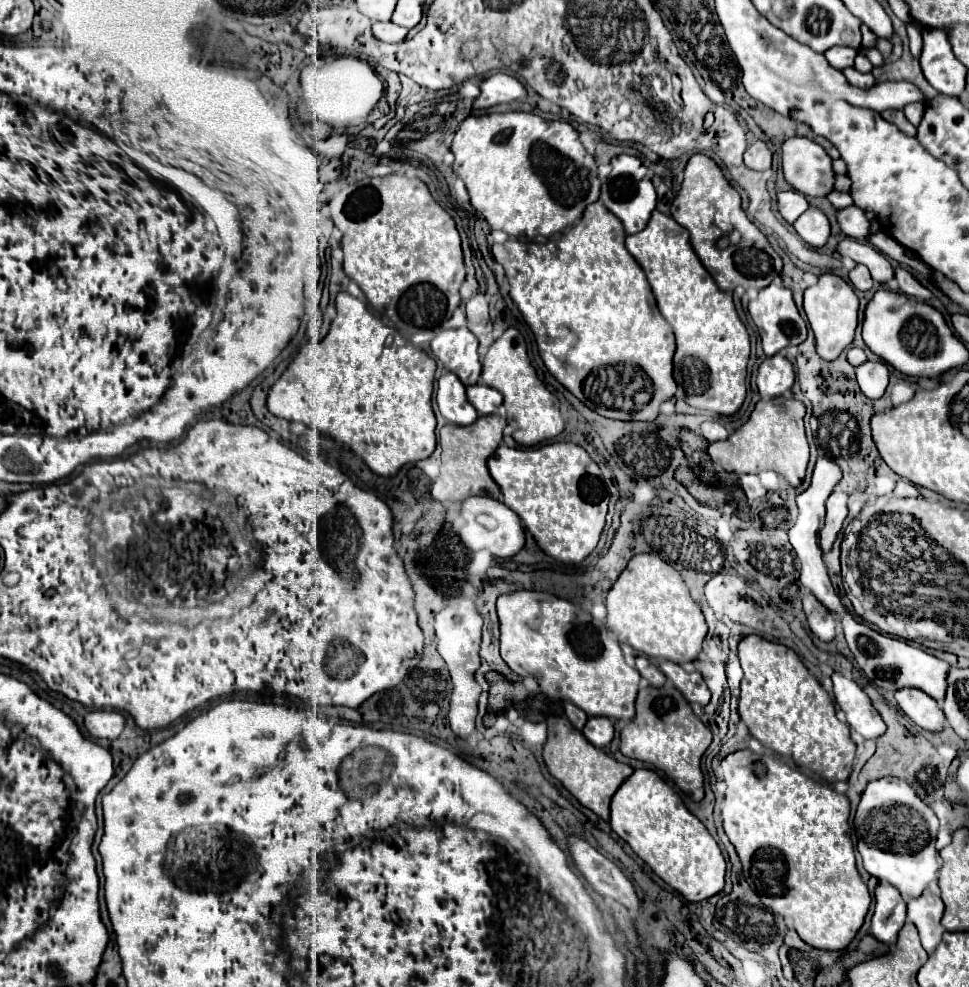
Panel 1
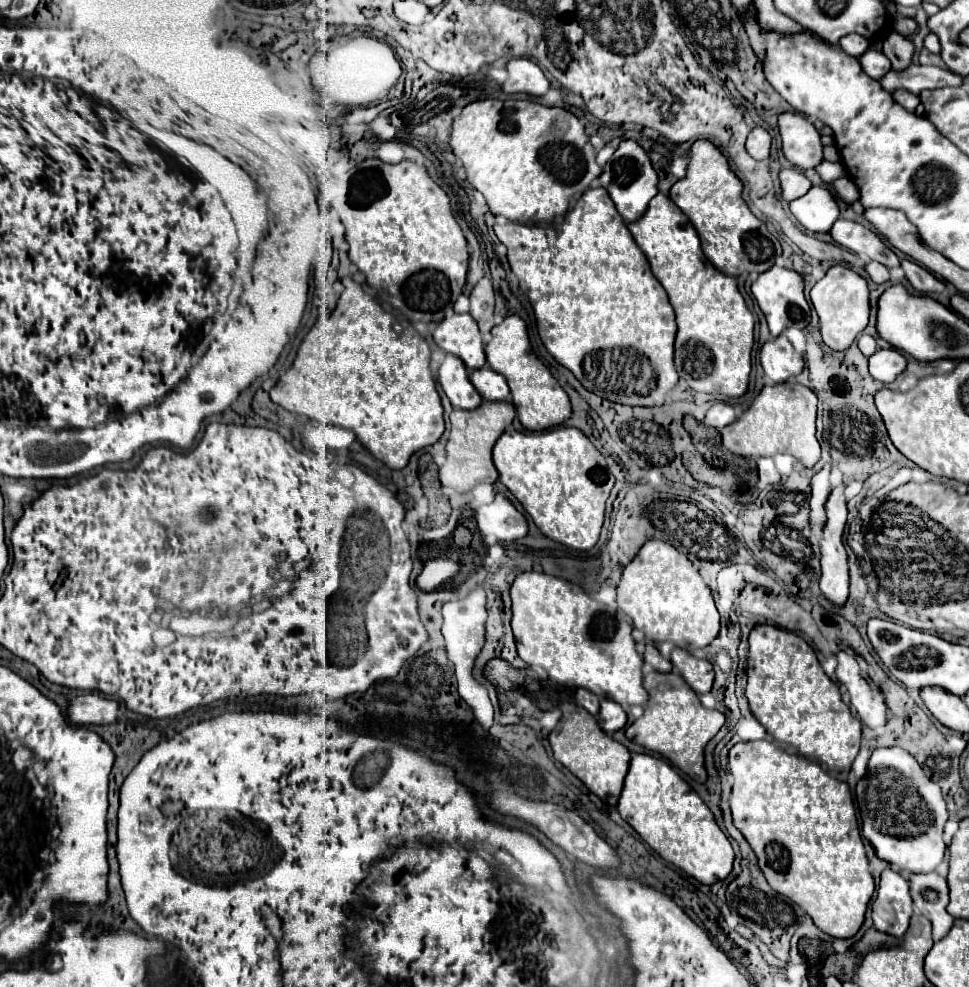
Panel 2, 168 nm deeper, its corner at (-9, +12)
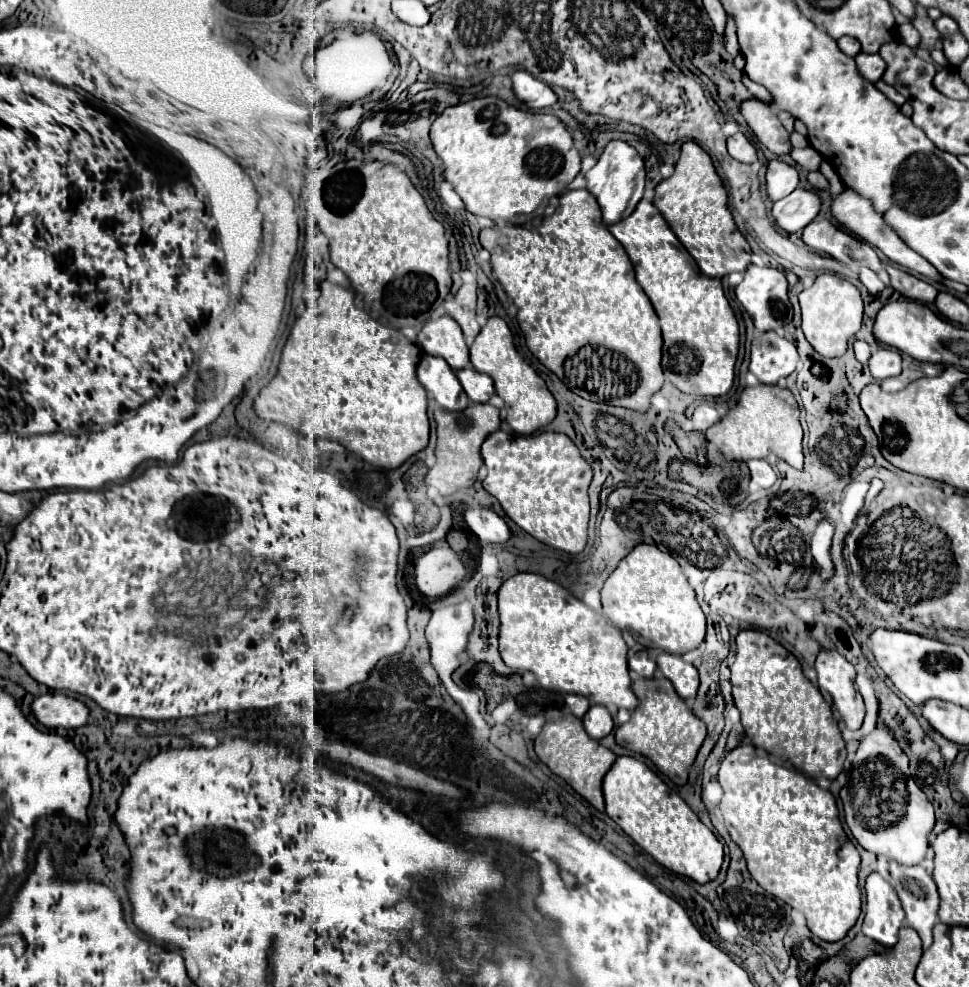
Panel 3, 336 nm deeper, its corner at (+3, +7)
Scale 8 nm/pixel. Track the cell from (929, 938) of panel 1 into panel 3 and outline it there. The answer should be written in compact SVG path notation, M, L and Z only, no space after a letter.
M889 862L889 870L893 888L907 914L907 924L917 930L923 940L923 948L929 948L933 942L933 926L939 920L939 894L931 874L921 866L901 866L897 862Z

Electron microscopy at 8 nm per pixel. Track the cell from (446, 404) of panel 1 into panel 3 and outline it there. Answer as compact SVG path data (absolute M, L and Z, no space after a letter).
M423 354L417 372L427 394L437 400L441 408L451 412L461 412L467 408L469 398L465 398L465 390L461 390L455 372L443 358Z

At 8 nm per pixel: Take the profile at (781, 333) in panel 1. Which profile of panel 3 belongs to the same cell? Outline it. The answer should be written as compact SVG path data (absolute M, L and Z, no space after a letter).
M749 266L745 272L743 282L735 288L737 300L743 304L743 308L749 312L753 318L753 324L759 332L769 332L783 328L793 320L793 306L787 296L787 278L783 272L775 268L759 268L759 266Z

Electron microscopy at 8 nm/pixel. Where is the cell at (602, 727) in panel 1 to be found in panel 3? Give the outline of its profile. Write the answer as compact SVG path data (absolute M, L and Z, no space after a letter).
M593 704L587 714L583 716L583 726L587 730L587 734L595 740L601 740L605 738L607 734L611 734L613 730L613 718L609 714L609 710L605 706L599 706L599 704Z

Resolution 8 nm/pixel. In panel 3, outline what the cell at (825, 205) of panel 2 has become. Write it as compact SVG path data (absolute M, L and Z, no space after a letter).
M795 188L789 196L773 204L771 214L777 226L791 234L791 232L801 232L809 222L813 222L819 210L821 210L821 200L815 192L805 188Z

